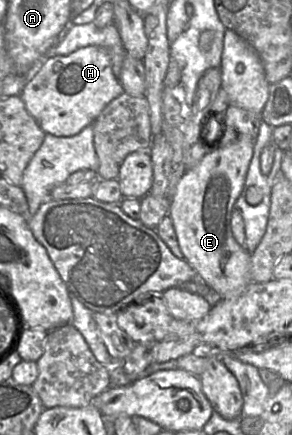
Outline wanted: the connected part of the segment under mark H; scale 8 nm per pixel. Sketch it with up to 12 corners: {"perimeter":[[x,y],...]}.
{"perimeter":[[110,52],[46,59],[20,97],[46,134],[70,137],[123,92]]}

